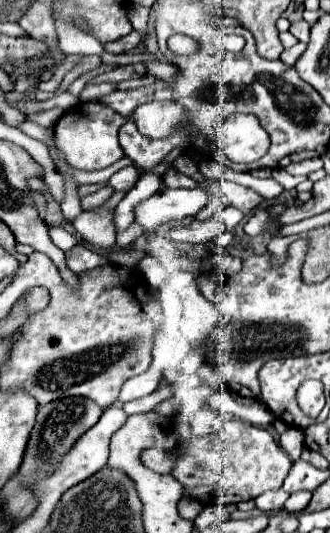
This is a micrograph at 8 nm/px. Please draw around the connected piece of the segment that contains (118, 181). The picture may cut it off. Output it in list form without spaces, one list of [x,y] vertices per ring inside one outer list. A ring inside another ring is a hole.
[[[129,165],[129,167],[123,167],[121,171],[117,171],[117,173],[109,179],[109,185],[111,185],[115,191],[129,191],[129,189],[135,185],[137,179],[139,179],[137,169],[135,169],[133,165]]]

